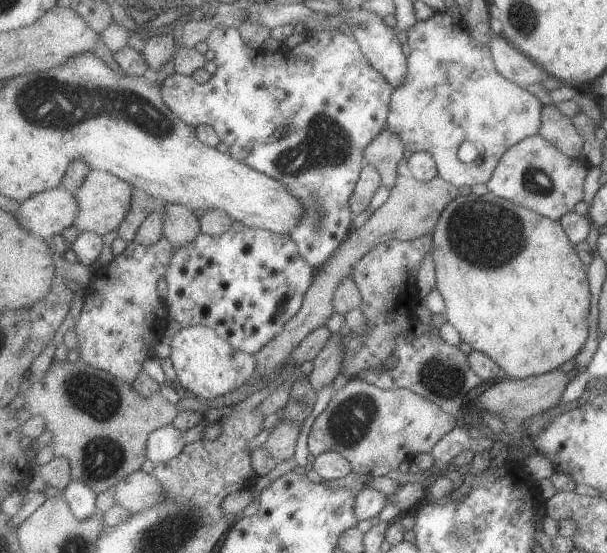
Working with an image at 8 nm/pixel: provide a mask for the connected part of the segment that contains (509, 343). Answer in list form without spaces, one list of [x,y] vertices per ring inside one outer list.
[[[490,191],[487,192],[485,195],[481,196],[471,193],[464,196],[459,195],[456,199],[453,199],[445,207],[445,210],[441,213],[438,223],[435,225],[435,230],[431,233],[431,236],[433,239],[433,249],[431,254],[433,255],[433,260],[435,263],[437,288],[438,291],[440,291],[440,293],[442,294],[442,297],[445,301],[444,315],[446,315],[447,321],[450,322],[457,329],[458,333],[460,333],[460,335],[462,336],[461,340],[465,341],[466,343],[469,343],[472,349],[481,351],[482,353],[488,355],[488,357],[491,357],[505,371],[508,377],[517,380],[524,379],[530,376],[539,376],[554,371],[560,368],[560,366],[563,363],[566,363],[566,361],[572,359],[572,357],[576,357],[576,355],[580,353],[580,350],[584,347],[584,343],[586,343],[586,340],[588,339],[588,333],[590,333],[590,323],[588,319],[590,317],[591,311],[591,289],[589,286],[587,267],[584,265],[584,262],[580,259],[580,256],[577,254],[577,251],[575,250],[575,244],[573,244],[570,241],[570,238],[568,237],[568,235],[566,235],[566,232],[564,231],[564,228],[562,227],[562,224],[559,221],[550,219],[549,217],[541,216],[539,213],[533,212],[531,209],[522,207],[521,205],[516,205],[515,203],[512,203],[512,201],[498,197]]]

